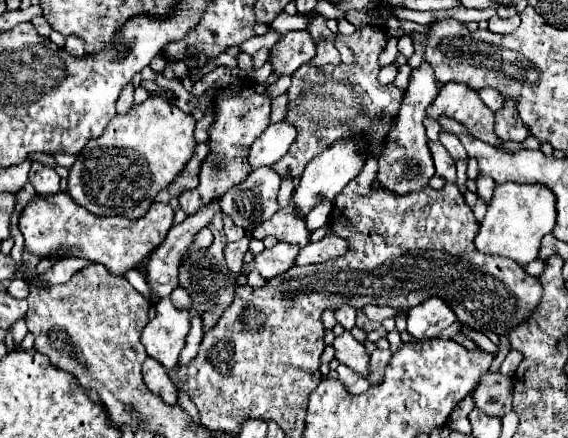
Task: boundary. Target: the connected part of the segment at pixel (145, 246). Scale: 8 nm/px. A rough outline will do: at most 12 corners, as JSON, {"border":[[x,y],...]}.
{"border":[[66,192],[20,214],[26,250],[124,276],[172,228],[170,204],[100,218]]}

